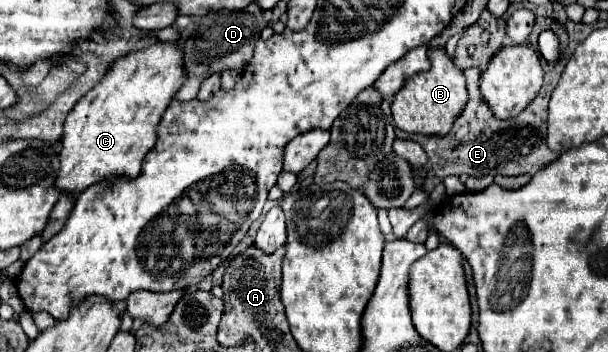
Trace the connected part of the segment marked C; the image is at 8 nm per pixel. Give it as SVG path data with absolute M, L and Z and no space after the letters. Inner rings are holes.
M155 42L149 48L119 58L111 66L111 70L103 76L103 80L93 90L89 90L65 118L61 136L63 148L59 152L61 166L57 174L57 190L77 196L81 190L87 190L89 186L99 182L113 182L115 178L121 176L135 178L141 170L145 154L157 142L157 124L183 82L185 82L183 50L175 42Z

